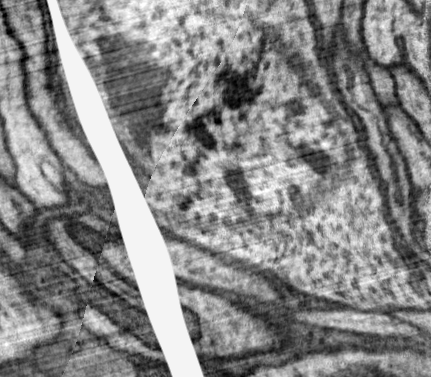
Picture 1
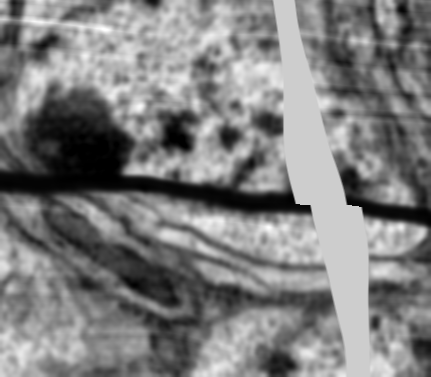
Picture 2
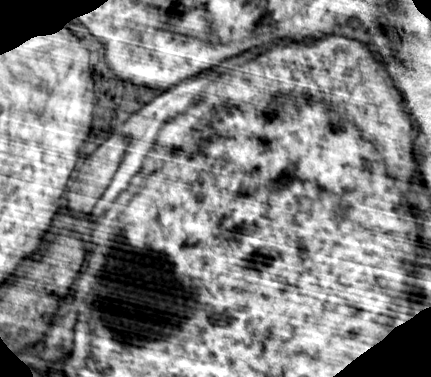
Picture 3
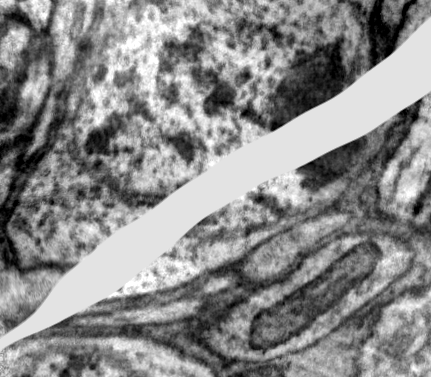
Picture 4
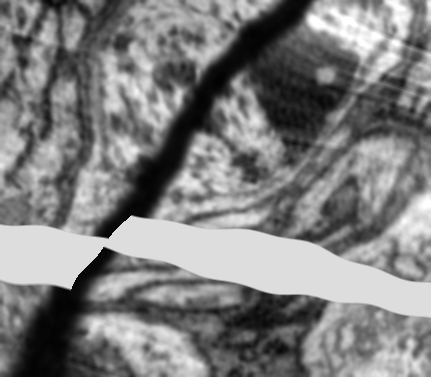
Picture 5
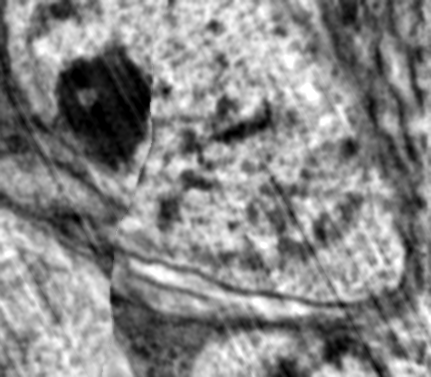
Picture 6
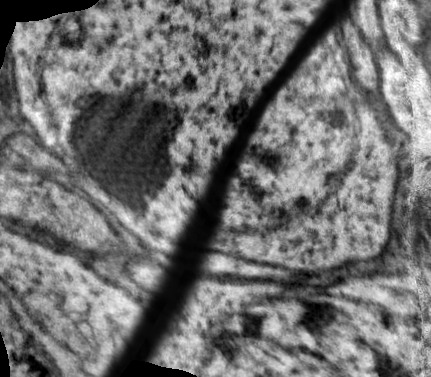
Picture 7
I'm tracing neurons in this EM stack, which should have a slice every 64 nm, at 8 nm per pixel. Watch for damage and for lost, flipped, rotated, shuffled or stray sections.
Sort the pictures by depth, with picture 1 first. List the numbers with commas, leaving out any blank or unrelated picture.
1, 4, 2, 5, 6, 7, 3

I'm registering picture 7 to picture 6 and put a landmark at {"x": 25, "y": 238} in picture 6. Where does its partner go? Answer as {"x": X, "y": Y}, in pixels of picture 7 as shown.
{"x": 42, "y": 270}

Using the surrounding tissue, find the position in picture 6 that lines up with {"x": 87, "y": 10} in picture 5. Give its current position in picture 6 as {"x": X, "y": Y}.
{"x": 353, "y": 53}

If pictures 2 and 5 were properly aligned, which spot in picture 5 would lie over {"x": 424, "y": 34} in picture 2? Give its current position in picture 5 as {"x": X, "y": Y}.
{"x": 21, "y": 3}

